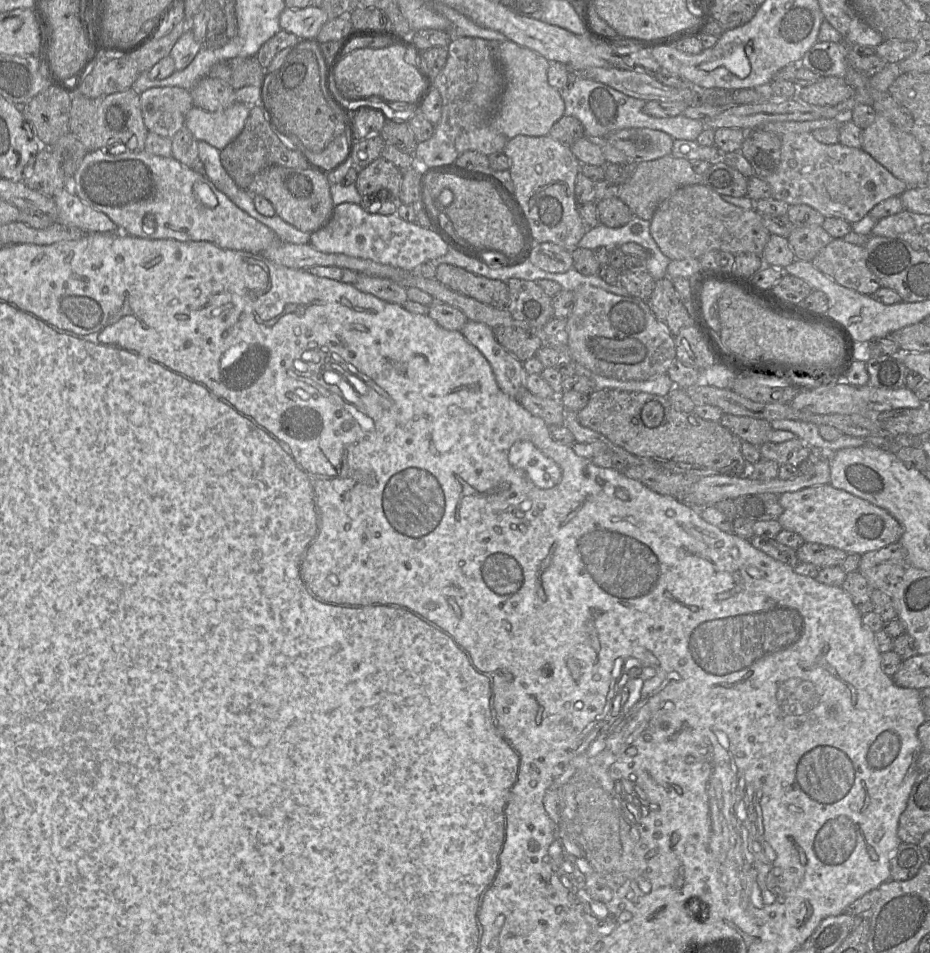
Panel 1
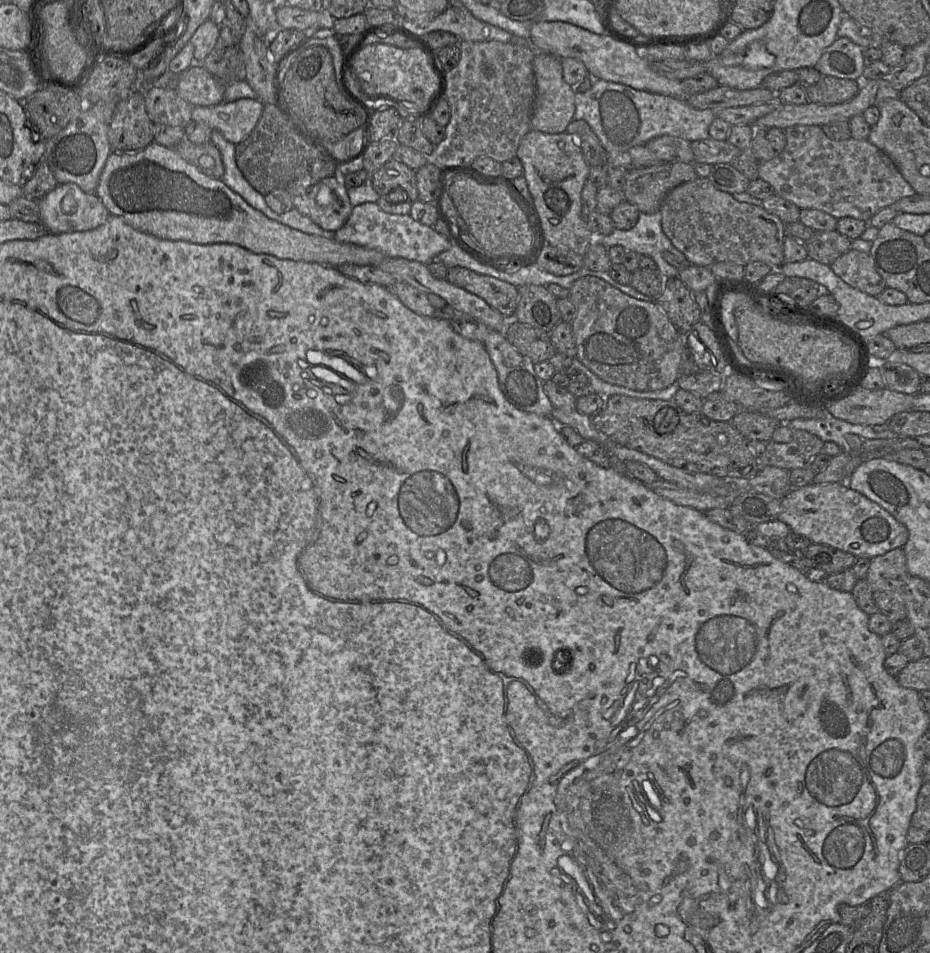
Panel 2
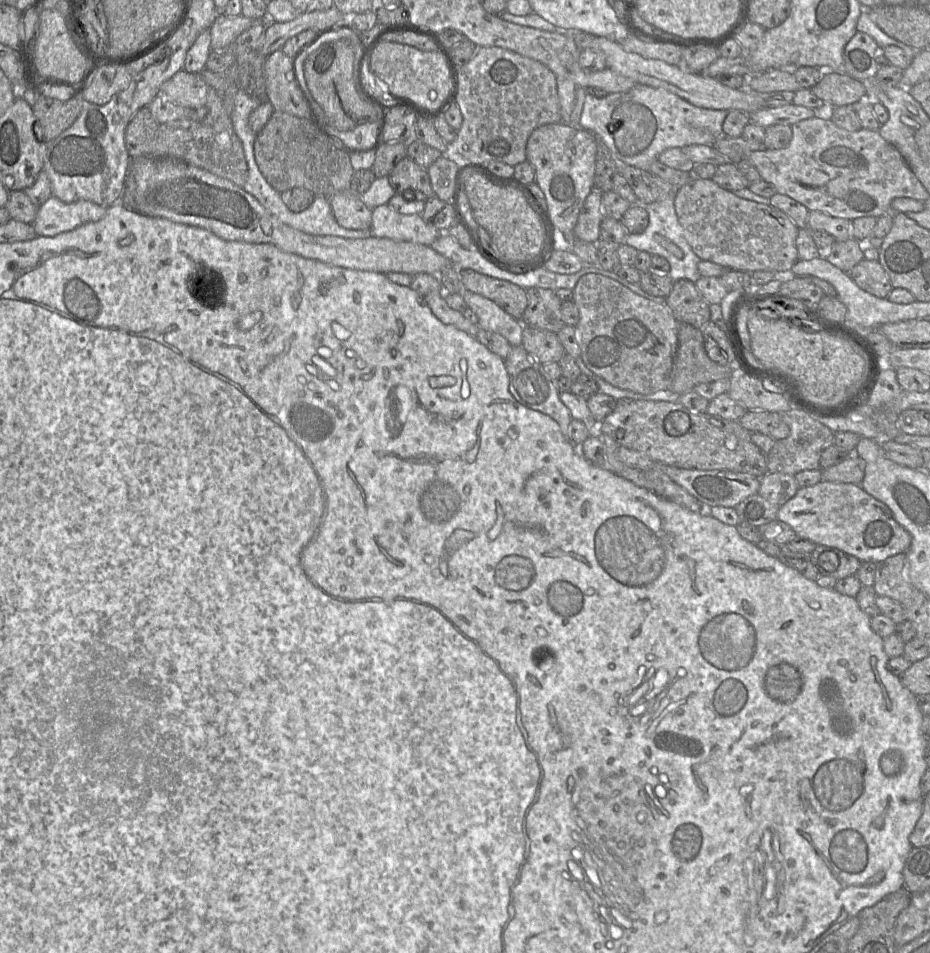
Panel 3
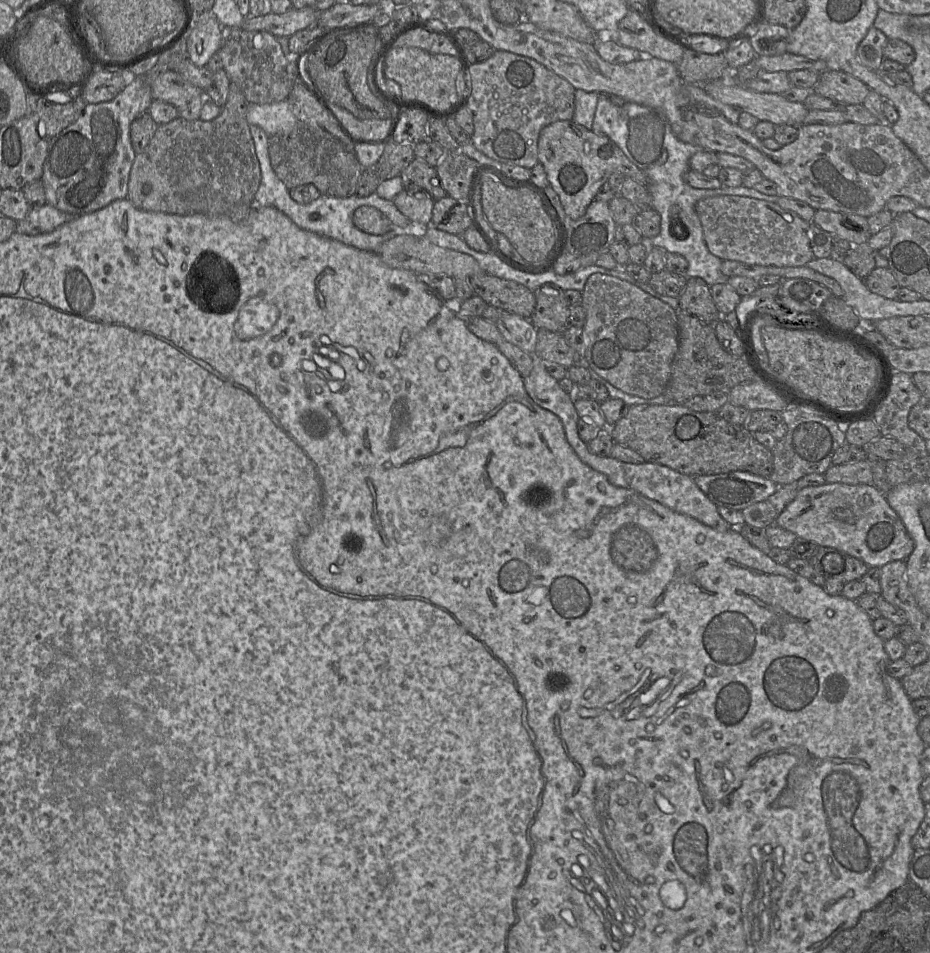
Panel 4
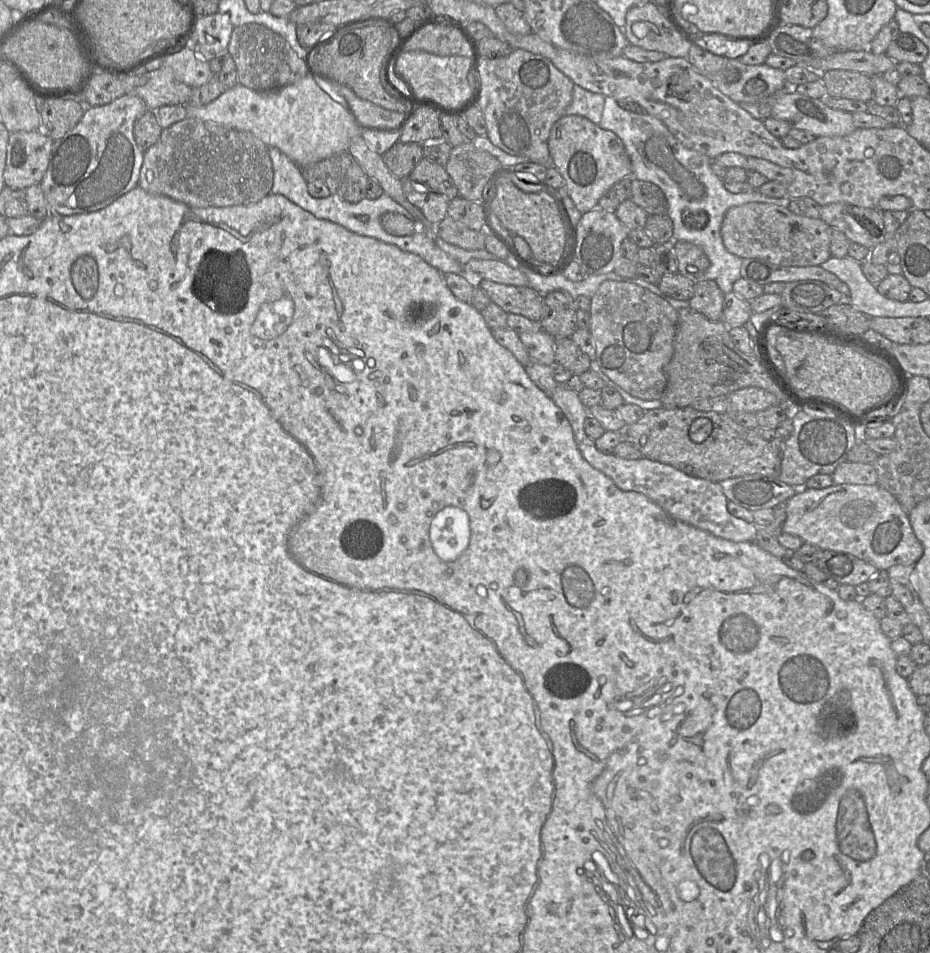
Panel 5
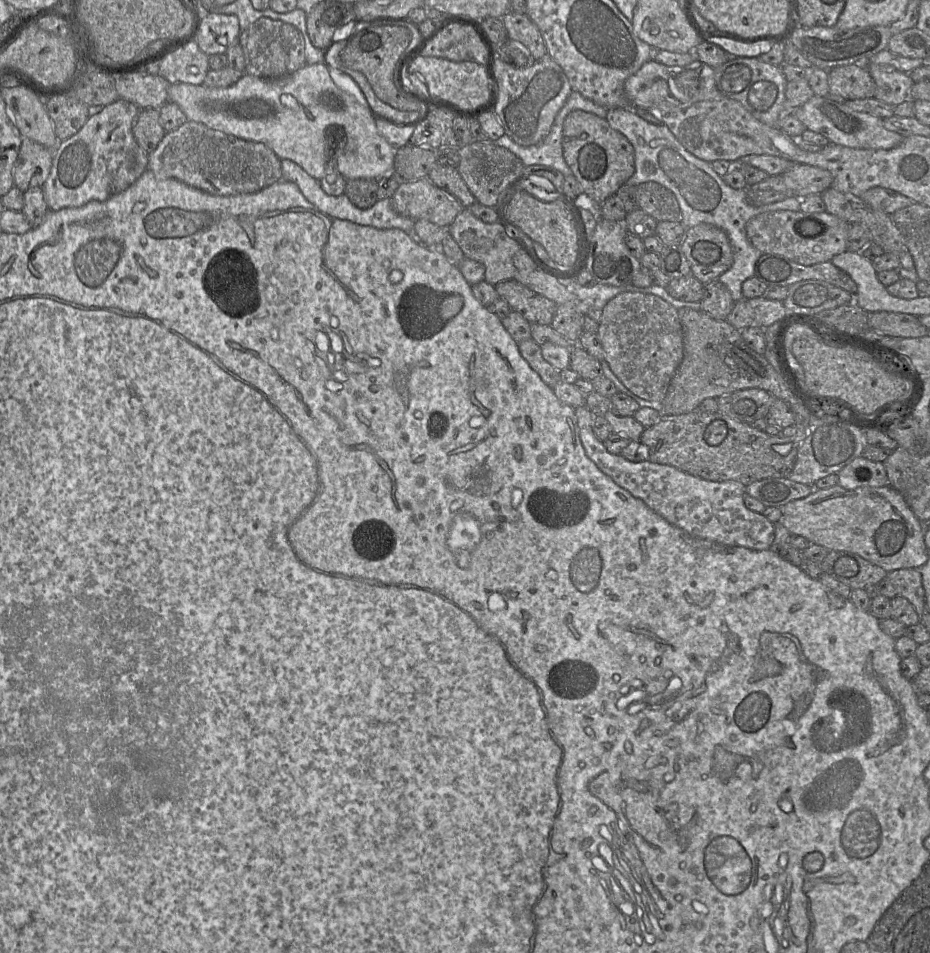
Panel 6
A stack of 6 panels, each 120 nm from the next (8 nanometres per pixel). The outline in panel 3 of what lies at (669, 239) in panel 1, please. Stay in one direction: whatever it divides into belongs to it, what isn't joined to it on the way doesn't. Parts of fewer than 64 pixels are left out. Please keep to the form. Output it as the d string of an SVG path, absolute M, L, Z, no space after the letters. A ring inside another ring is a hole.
M693 178L679 187L675 194L674 207L687 243L702 261L748 273L771 271L783 277L790 273L792 266L799 260L796 248L799 228L789 216L770 205L739 198L733 192L718 186L712 179Z

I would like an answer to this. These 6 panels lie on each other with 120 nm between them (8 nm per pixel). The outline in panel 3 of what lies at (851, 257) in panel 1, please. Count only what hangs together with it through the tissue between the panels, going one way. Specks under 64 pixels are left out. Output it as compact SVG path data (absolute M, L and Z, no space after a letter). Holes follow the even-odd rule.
M863 259L848 274L859 288L878 298L887 298L894 289L878 261Z

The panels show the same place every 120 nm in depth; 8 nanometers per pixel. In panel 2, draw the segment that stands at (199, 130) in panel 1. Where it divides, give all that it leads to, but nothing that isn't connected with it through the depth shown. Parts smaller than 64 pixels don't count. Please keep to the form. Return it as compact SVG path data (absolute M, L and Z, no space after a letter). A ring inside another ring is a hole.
M241 98L213 106L193 106L191 118L218 130L227 141L237 145L254 129L263 108L259 99Z

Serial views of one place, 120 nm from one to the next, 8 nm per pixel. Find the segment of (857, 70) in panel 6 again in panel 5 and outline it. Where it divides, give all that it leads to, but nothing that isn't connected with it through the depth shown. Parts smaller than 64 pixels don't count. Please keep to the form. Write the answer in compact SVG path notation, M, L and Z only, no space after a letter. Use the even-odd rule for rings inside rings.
M830 70L824 73L822 81L829 97L867 103L872 99L871 76L866 74L847 70Z

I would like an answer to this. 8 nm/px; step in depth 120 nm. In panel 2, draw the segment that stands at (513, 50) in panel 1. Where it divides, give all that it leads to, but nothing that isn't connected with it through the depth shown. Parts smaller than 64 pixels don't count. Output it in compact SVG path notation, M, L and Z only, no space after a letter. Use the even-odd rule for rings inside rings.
M536 51L533 60L533 69L536 84L536 96L530 120L531 130L548 134L559 134L566 131L574 120L575 92L572 86L563 79L561 59L546 52Z

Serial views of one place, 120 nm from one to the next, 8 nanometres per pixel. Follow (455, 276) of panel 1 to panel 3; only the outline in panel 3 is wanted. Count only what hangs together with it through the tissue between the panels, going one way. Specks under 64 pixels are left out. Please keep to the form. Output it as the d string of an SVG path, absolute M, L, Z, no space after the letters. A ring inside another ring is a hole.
M464 269L459 274L465 290L492 300L515 319L522 318L528 303L526 289L472 269Z

